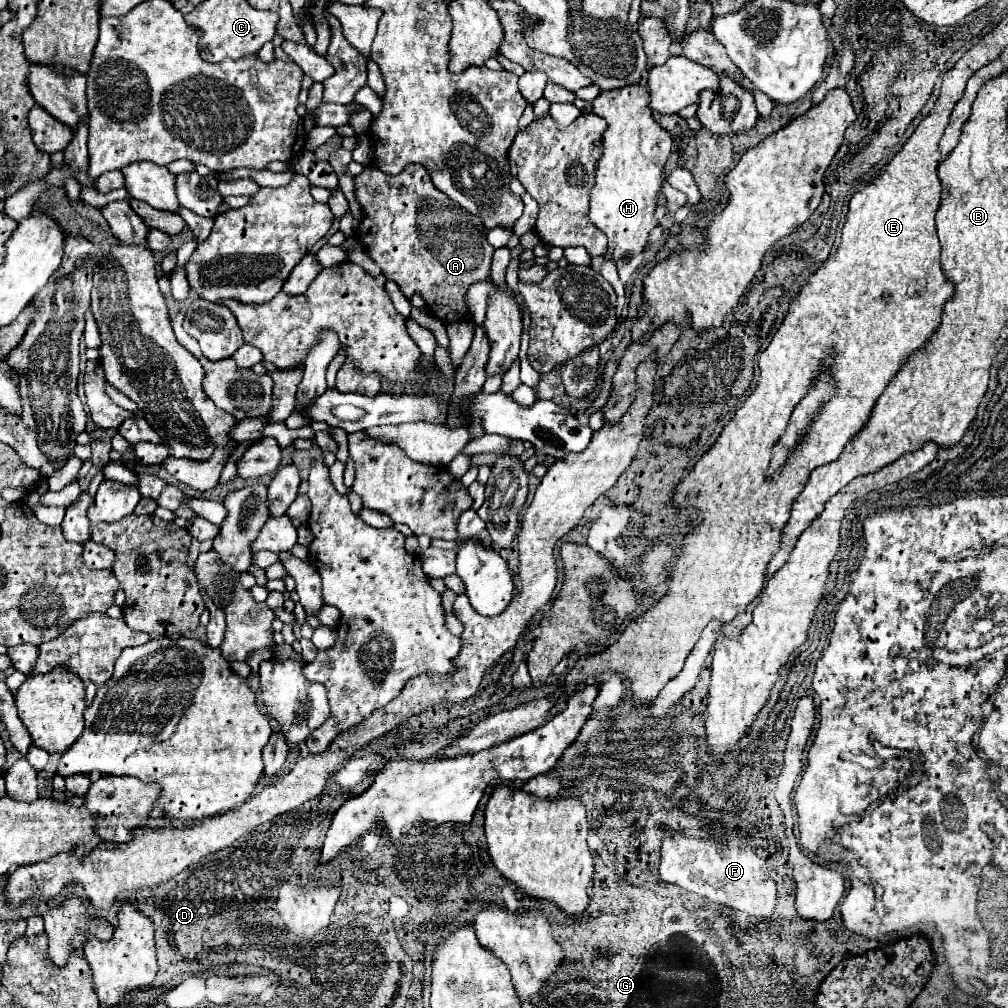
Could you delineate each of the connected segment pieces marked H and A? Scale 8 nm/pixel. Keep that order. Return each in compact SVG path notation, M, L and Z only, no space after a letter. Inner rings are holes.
M643 86L601 92L593 100L593 112L607 120L603 156L597 162L597 182L591 190L589 220L609 240L605 260L621 262L643 252L649 232L657 226L657 194L663 184L663 166L671 154L671 134L663 130L647 108L649 94Z
M367 166L355 178L355 194L367 214L359 224L357 236L387 280L393 280L407 298L419 294L429 312L433 312L445 326L467 318L467 290L475 282L489 282L491 258L495 252L487 242L487 232L485 226L481 226L481 220L437 190L423 166L407 166L397 176L389 176L375 166Z

